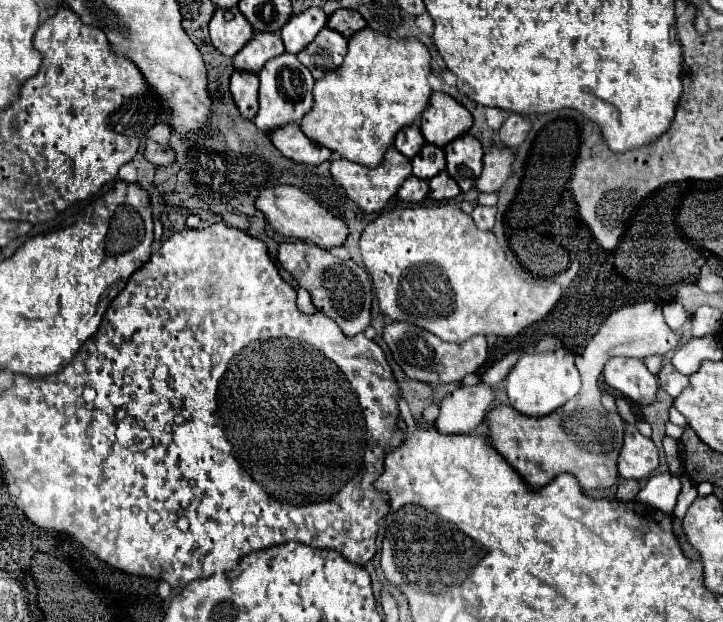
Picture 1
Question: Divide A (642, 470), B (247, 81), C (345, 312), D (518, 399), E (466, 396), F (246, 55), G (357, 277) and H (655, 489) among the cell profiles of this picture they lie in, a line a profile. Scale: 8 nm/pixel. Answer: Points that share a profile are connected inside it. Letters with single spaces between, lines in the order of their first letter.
A
B
C G
D
E
F
H

